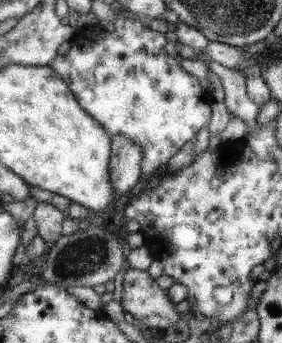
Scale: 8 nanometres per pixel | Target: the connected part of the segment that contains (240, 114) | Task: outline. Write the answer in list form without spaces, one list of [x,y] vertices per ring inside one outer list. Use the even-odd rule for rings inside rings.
[[[209,61],[205,65],[219,78],[224,92],[226,110],[233,112],[233,116],[240,118],[248,126],[256,125],[255,116],[259,109],[253,101],[246,98],[246,79],[237,70],[231,70]]]

